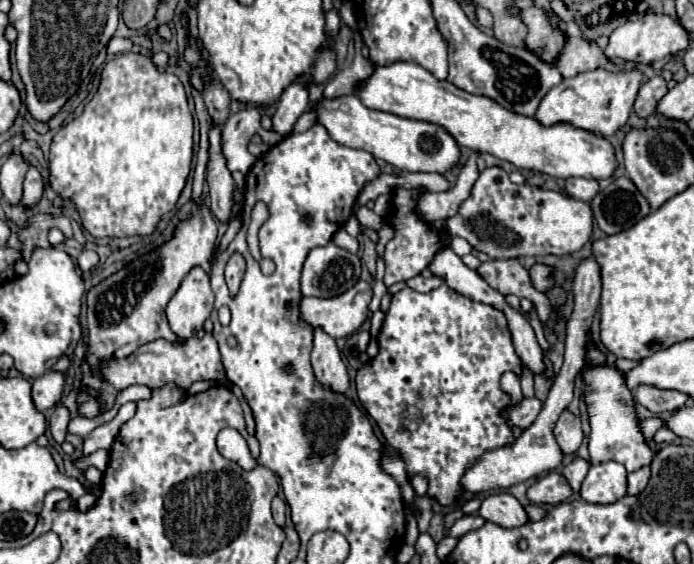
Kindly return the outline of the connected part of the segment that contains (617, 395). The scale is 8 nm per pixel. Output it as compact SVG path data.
M588 344L586 358L592 364L592 368L584 374L586 404L588 404L588 412L590 412L590 426L592 426L590 442L588 442L590 462L600 464L606 460L614 460L614 462L624 464L624 468L628 472L634 472L642 466L650 466L654 452L644 442L644 436L638 428L640 422L634 414L634 404L636 404L634 394L626 388L622 372L618 372L612 366L604 366L604 354L598 348L594 348L592 344Z

